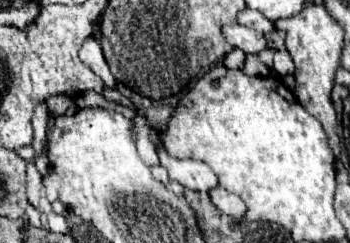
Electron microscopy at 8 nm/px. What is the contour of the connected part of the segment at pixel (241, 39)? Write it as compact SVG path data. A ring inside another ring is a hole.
M231 24L231 26L223 26L221 28L223 32L223 38L235 46L235 48L241 48L245 54L251 54L251 52L261 52L263 48L267 48L267 42L265 42L265 36L247 28L247 26L241 26L241 24Z

